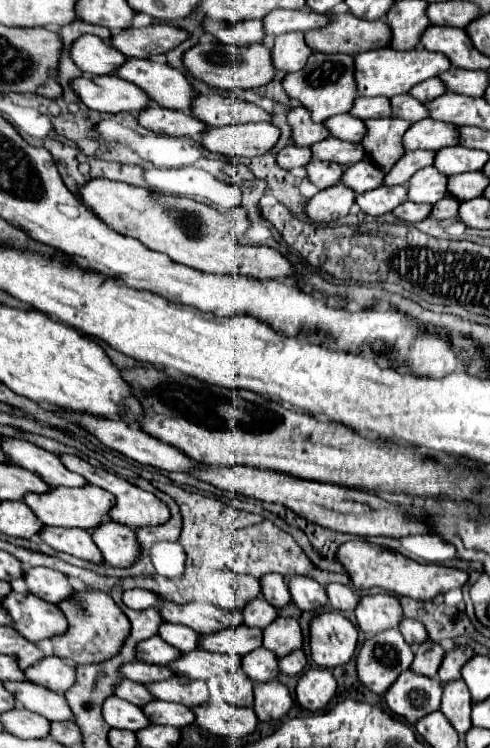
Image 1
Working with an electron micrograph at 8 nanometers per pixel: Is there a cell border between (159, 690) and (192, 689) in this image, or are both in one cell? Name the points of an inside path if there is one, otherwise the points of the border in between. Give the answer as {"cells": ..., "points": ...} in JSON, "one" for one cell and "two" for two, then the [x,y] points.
{"cells":"one","points":[[174,690],[185,695],[192,698]]}

